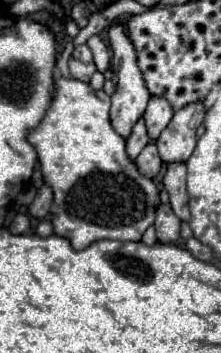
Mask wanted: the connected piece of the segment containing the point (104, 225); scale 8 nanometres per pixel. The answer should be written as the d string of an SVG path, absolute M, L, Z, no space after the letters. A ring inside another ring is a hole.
M56 79L52 103L36 129L28 131L28 143L36 149L44 183L52 187L54 201L50 221L54 233L66 237L76 251L102 239L140 241L144 231L154 223L158 207L158 189L154 181L140 175L136 165L126 155L126 141L110 125L110 97L104 91L94 91L88 83L76 79Z

